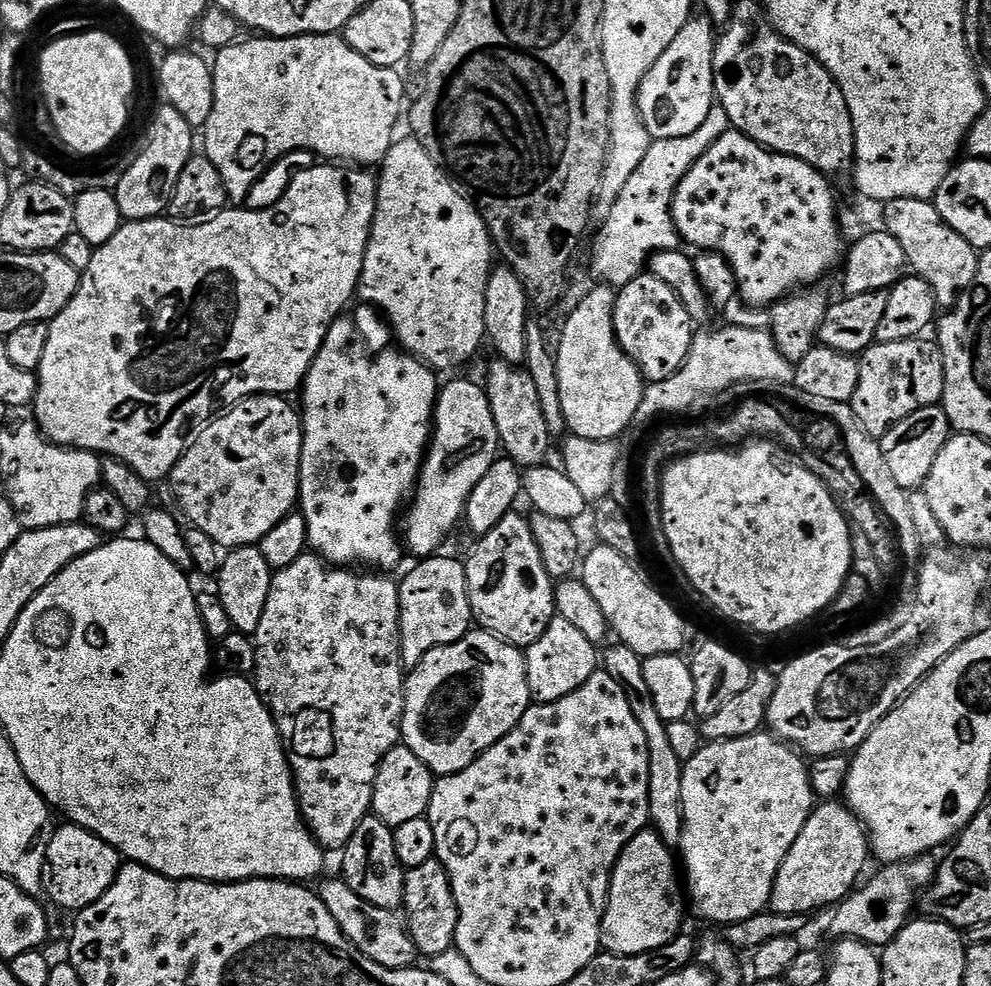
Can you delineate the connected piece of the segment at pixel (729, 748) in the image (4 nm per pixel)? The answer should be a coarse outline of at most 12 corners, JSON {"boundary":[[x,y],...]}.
{"boundary":[[761,730],[684,764],[678,860],[704,920],[769,907],[814,807]]}

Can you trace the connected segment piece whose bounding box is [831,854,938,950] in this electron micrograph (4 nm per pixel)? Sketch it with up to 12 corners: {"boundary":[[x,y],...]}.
{"boundary":[[932,854],[881,867],[831,913],[833,934],[883,949],[932,885]]}

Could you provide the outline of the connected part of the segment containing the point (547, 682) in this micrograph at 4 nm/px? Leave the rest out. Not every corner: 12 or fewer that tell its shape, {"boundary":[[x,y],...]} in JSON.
{"boundary":[[555,615],[524,652],[533,701],[558,702],[598,670],[598,648]]}

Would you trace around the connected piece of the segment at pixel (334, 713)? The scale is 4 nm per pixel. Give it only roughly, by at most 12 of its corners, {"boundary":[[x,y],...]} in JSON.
{"boundary":[[305,550],[254,634],[312,837],[402,740],[400,585]]}

